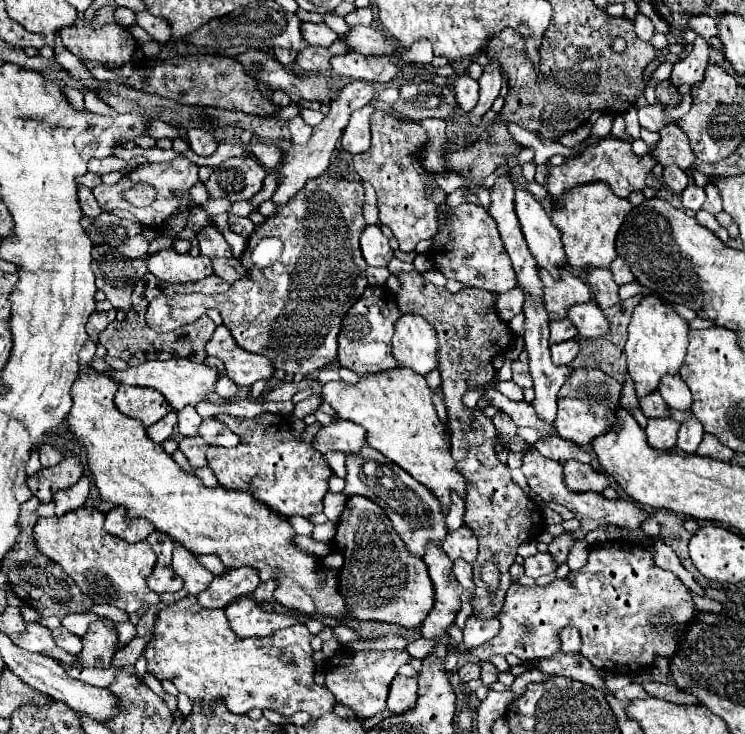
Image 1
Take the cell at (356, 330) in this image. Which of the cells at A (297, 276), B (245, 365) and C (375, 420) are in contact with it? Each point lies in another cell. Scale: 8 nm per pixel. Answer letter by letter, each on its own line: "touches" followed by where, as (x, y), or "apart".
A: touches (341, 321)
B: apart
C: touches (380, 371)

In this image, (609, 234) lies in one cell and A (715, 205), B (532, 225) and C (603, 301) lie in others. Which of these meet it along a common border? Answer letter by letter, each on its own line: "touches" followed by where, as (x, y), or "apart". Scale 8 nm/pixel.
A: apart
B: touches (560, 237)
C: touches (595, 267)

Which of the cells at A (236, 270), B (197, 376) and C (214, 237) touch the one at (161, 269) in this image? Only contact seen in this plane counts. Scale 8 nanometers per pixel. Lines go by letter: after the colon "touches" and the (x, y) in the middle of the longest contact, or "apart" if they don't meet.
A: touches (212, 266)
B: apart
C: touches (206, 255)

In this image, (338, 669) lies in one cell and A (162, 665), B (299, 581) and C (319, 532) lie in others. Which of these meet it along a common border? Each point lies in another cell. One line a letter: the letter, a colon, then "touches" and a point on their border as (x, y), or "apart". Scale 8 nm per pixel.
A: touches (331, 693)
B: apart
C: apart

